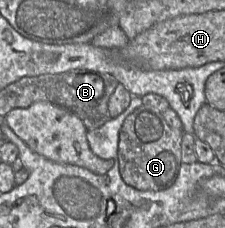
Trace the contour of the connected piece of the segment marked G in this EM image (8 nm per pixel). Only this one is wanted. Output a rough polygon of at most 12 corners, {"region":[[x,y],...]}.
{"region":[[141,105],[120,129],[119,172],[138,190],[176,180],[183,130]]}

